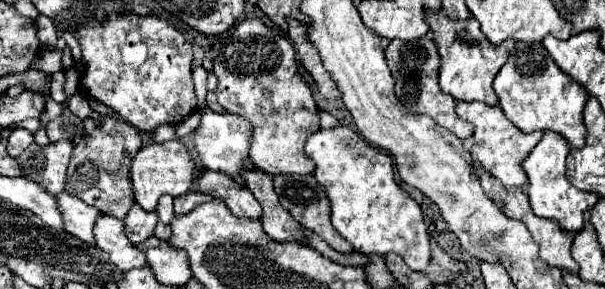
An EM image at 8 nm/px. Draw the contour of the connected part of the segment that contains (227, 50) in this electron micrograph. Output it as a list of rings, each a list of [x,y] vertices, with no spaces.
[[[245,19],[243,23],[221,33],[217,41],[211,45],[209,53],[213,61],[213,73],[219,79],[217,89],[214,91],[217,102],[228,113],[247,117],[253,125],[249,157],[255,163],[255,167],[269,175],[285,175],[285,173],[309,175],[313,173],[315,165],[311,159],[305,157],[303,145],[305,145],[305,139],[319,127],[319,115],[317,115],[319,109],[313,101],[311,87],[305,83],[305,79],[299,73],[299,65],[297,65],[295,49],[291,41],[287,41],[277,31],[263,25],[259,19]]]

